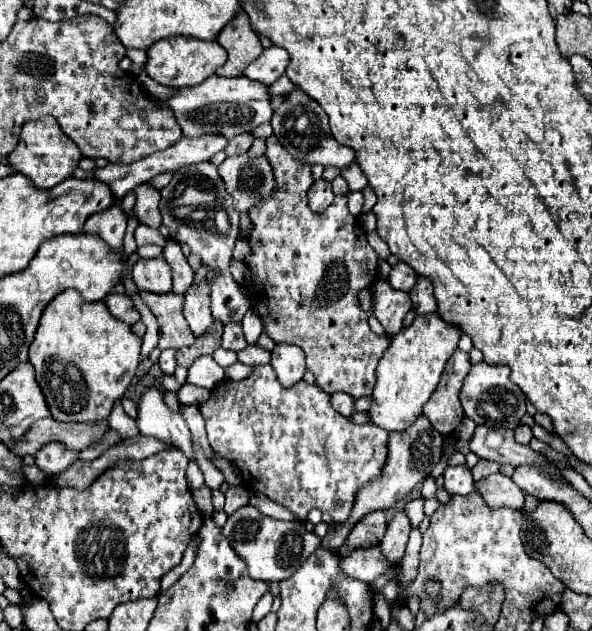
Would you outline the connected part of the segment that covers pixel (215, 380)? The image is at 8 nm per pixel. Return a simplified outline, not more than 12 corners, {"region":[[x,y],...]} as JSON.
{"region":[[202,355],[188,369],[186,381],[214,389],[224,369]]}

